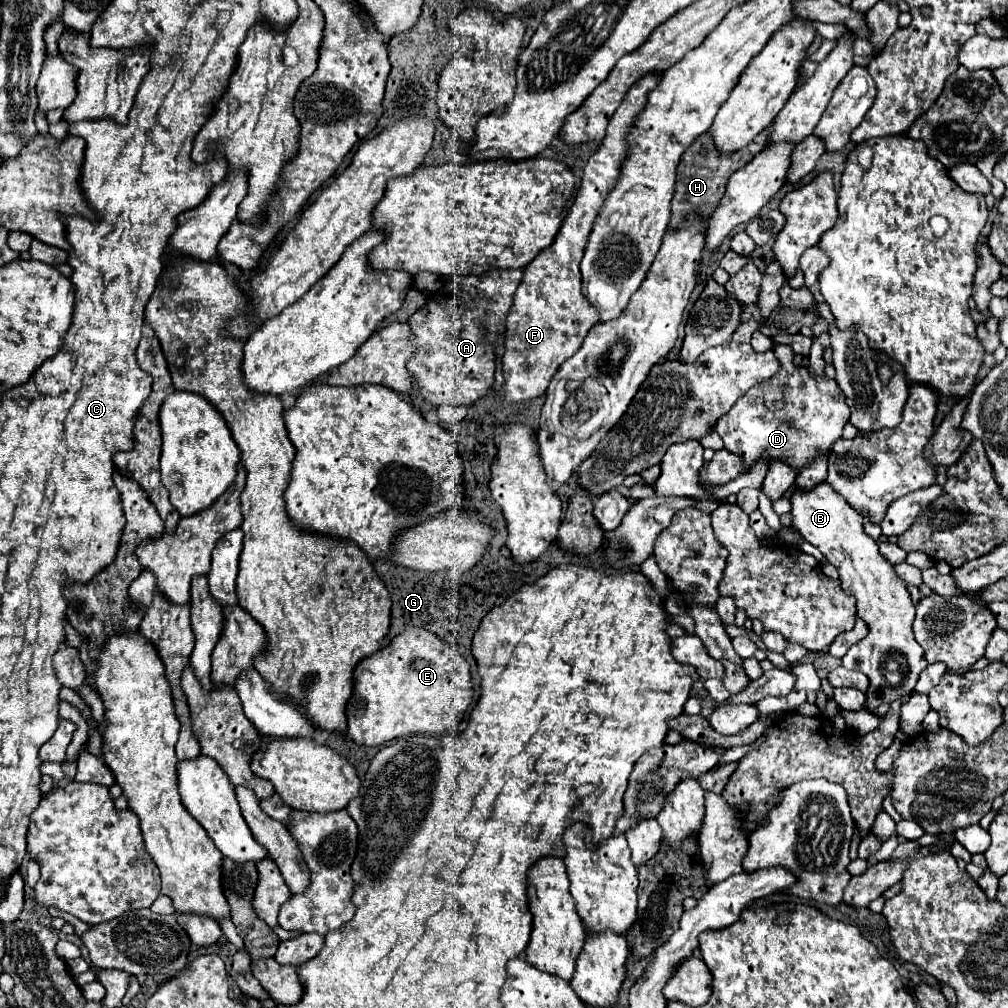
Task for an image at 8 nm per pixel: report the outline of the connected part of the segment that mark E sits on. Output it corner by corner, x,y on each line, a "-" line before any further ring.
407,628
389,646
365,658
355,668
355,690
347,704
347,734
363,746
381,746
389,740
411,734
441,734
461,724
463,714
473,698
473,682
467,660
423,628

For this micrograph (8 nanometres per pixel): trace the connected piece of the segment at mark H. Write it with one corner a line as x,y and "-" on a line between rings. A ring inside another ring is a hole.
767,126
761,136
757,136
749,146
745,146
745,150
737,150
737,154
721,154
709,132
695,138
679,162
675,196
671,200
671,224
669,226
671,228
681,226
685,222
685,216
691,212
699,212
709,218
725,194
725,186
729,182
729,176
733,172
737,172
739,168
743,168
747,162
751,162
751,158
763,150
763,146
767,144
767,138
769,138
769,130
773,130
773,128

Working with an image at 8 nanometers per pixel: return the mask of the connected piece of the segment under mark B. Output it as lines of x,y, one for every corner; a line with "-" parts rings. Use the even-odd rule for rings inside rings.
827,482
809,492
797,488
797,492
791,496
791,504
793,528
807,542
819,548
827,562
839,570
843,590
855,598
857,616
865,620
869,628
867,636
843,656
843,666
847,670
861,670
867,674
869,708
891,704
891,700
901,700
901,696
913,692
919,672
927,666
923,650
913,638
911,624
915,618
915,604
911,602
907,586
897,576
893,564
879,554
877,542
865,534
859,512
855,512

